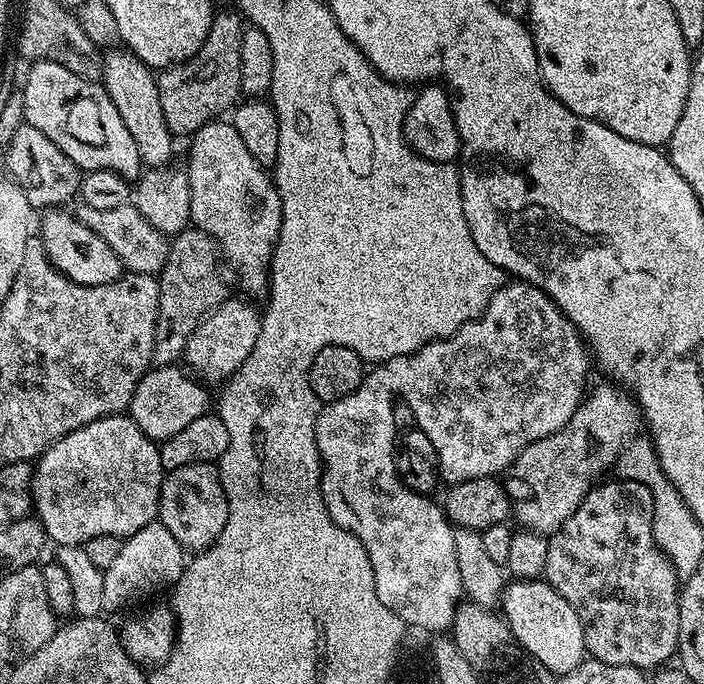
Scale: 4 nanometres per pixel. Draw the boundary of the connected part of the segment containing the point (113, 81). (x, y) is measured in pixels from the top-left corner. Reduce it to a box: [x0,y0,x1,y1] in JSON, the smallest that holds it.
[102,46,174,168]

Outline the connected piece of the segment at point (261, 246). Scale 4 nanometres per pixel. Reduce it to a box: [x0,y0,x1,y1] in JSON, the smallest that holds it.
[186,120,282,293]

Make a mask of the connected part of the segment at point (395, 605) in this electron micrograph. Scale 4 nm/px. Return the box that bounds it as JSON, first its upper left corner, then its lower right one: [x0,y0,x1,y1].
[316,282,590,634]

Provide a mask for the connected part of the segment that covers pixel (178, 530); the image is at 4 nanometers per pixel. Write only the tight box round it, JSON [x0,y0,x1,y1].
[158,464,228,553]

